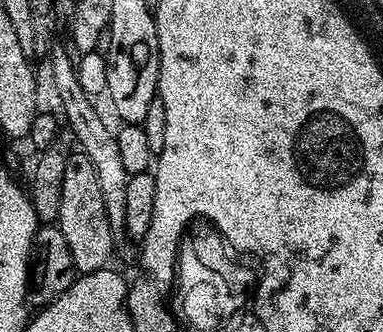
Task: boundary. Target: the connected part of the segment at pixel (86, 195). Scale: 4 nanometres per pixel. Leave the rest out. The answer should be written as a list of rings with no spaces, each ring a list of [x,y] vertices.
[[[71,152],[65,164],[64,187],[61,191],[61,206],[57,221],[65,244],[73,255],[73,264],[79,274],[88,274],[104,269],[111,258],[111,249],[117,240],[111,235],[109,216],[105,216],[105,200],[101,200],[101,187],[97,185],[97,172],[89,161],[89,156],[81,152]]]

